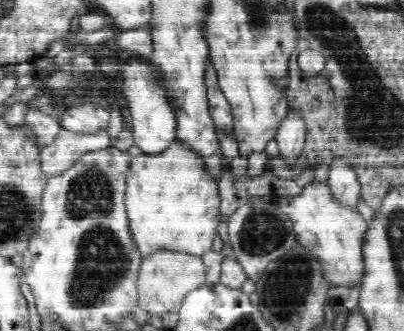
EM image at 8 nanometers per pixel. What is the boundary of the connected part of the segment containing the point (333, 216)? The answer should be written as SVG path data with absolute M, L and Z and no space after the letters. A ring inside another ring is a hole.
M309 182L294 196L275 195L277 204L292 221L297 243L321 262L321 275L329 287L357 288L363 281L363 245L368 224L353 206L341 205L331 194L327 182Z

